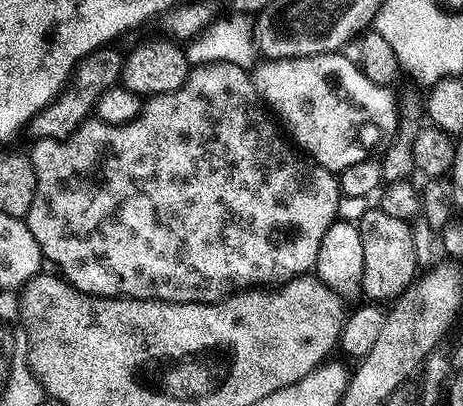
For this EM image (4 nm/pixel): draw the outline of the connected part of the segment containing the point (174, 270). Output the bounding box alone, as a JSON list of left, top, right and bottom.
[24,61,339,303]

